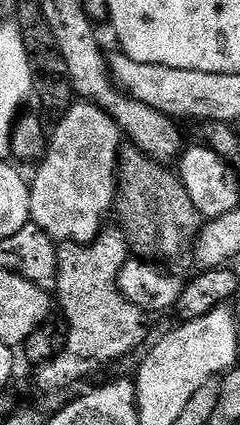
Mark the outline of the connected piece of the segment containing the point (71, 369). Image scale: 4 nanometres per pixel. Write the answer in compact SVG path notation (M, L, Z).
M104 229L95 240L87 245L69 242L59 248L58 270L54 275L54 280L56 279L54 295L58 300L59 308L61 305L64 309L64 315L68 318L69 324L67 323L68 328L63 349L50 361L41 363L35 368L36 383L42 390L64 391L67 387L74 386L79 379L84 379L87 375L102 370L107 363L122 358L135 347L142 346L141 348L143 348L145 346L144 338L148 335L148 327L144 324L145 312L133 305L120 291L120 270L128 264L129 258L128 236L120 229L116 229L116 231Z

